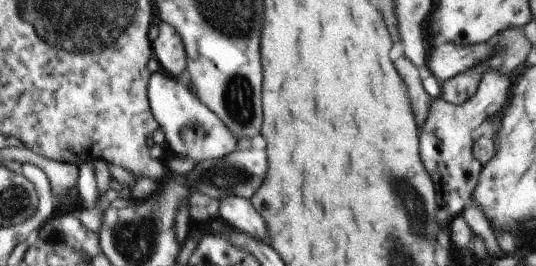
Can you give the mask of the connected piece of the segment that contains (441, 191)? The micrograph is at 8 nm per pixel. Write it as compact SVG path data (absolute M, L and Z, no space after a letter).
M487 71L479 87L476 87L475 95L467 99L467 103L451 107L439 97L430 104L425 119L417 124L419 159L429 173L435 189L435 215L439 223L448 225L451 219L467 206L467 199L471 195L471 189L477 185L477 177L481 171L481 165L471 154L473 140L479 137L479 126L487 119L493 119L493 115L501 109L507 99L509 87L509 77L497 75L495 71Z

